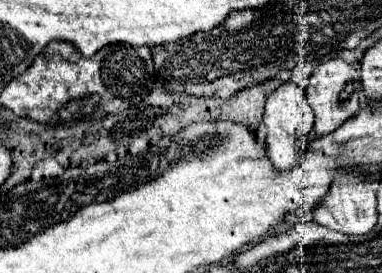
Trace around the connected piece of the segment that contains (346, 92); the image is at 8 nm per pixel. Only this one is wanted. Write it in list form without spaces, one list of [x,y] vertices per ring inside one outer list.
[[[331,59],[323,65],[317,65],[311,83],[307,87],[307,101],[313,107],[315,113],[315,125],[313,125],[313,137],[323,137],[333,133],[337,127],[341,127],[349,117],[355,117],[355,113],[361,109],[361,87],[359,87],[359,71],[345,63],[343,59]]]

